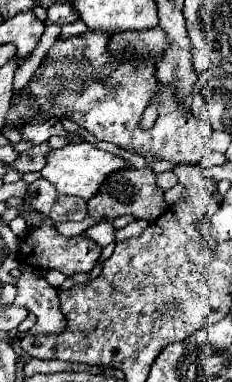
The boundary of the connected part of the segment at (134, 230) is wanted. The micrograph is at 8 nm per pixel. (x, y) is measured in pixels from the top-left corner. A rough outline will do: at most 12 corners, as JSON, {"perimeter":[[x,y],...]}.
{"perimeter":[[136,219],[115,233],[115,242],[140,236],[148,227],[147,220]]}

